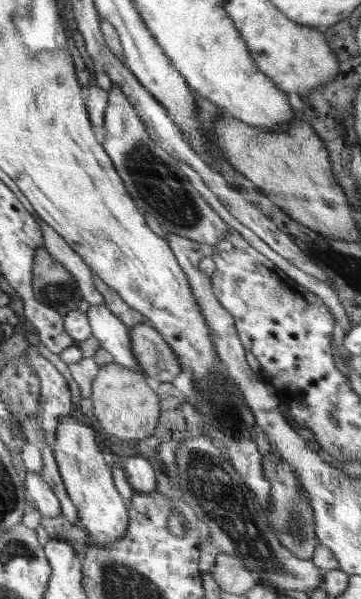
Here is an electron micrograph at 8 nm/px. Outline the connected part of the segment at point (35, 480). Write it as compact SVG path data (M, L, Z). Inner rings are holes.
M26 472L26 491L33 499L34 507L46 517L56 517L61 514L61 503L50 485L39 473Z

